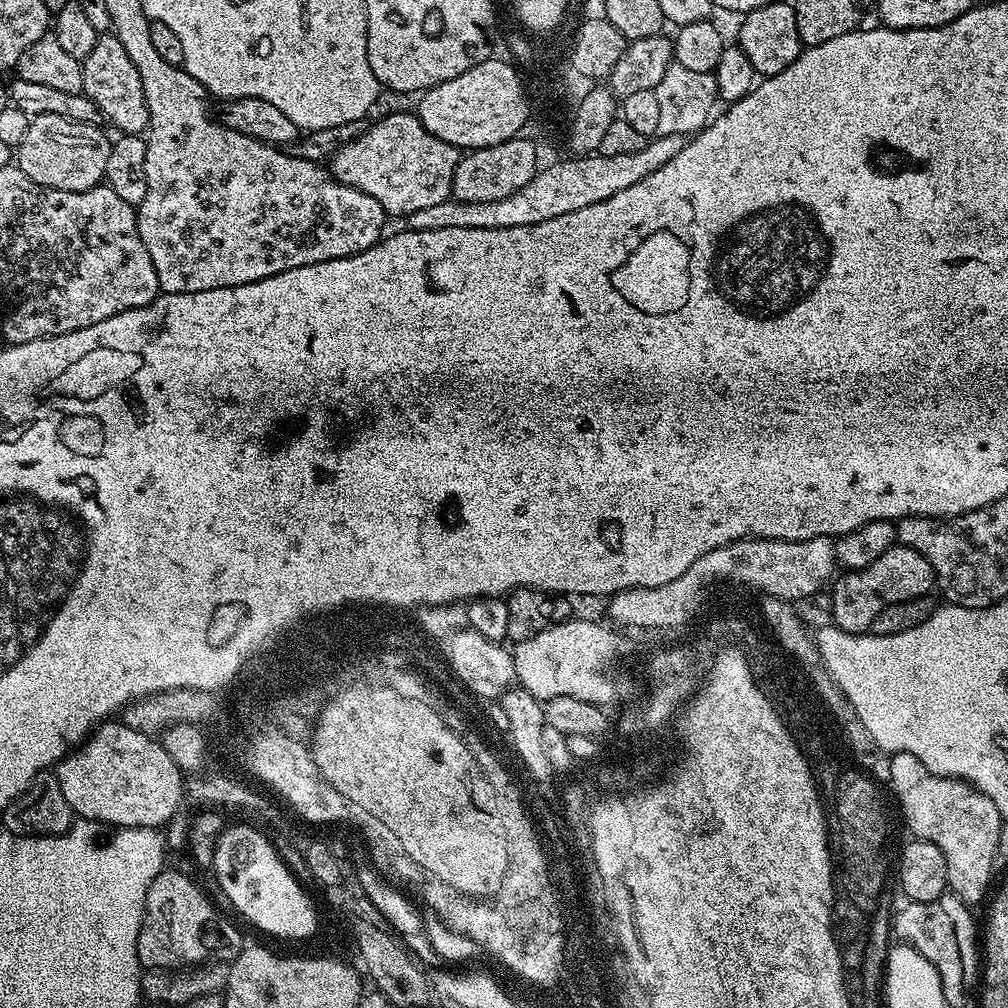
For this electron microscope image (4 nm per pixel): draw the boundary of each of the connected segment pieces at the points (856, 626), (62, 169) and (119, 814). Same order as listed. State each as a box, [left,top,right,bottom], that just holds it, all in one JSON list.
[[830,542,936,634],[14,114,112,192],[54,722,185,829]]

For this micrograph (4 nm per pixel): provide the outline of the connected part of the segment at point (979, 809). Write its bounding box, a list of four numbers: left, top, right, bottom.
[889,752,1002,906]

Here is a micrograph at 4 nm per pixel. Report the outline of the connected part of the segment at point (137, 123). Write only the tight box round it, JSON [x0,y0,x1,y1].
[82,34,148,134]

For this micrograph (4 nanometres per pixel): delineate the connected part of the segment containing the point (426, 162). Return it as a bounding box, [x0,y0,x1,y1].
[330,112,461,218]

